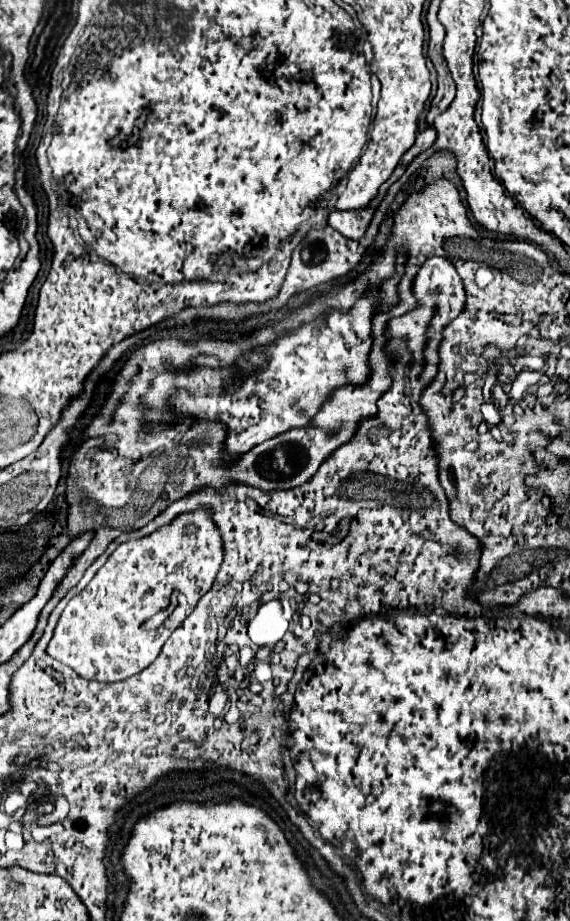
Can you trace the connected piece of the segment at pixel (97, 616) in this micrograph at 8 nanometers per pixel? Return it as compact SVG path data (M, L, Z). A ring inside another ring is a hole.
M209 510L179 514L155 532L119 544L89 586L63 610L47 646L49 656L87 680L117 682L139 674L157 658L165 640L193 612L199 598L209 592L223 564L223 552L223 538ZM187 522L197 522L199 534L187 536L183 532ZM173 588L179 590L179 604L171 616L161 628L141 628L149 616L169 604Z

